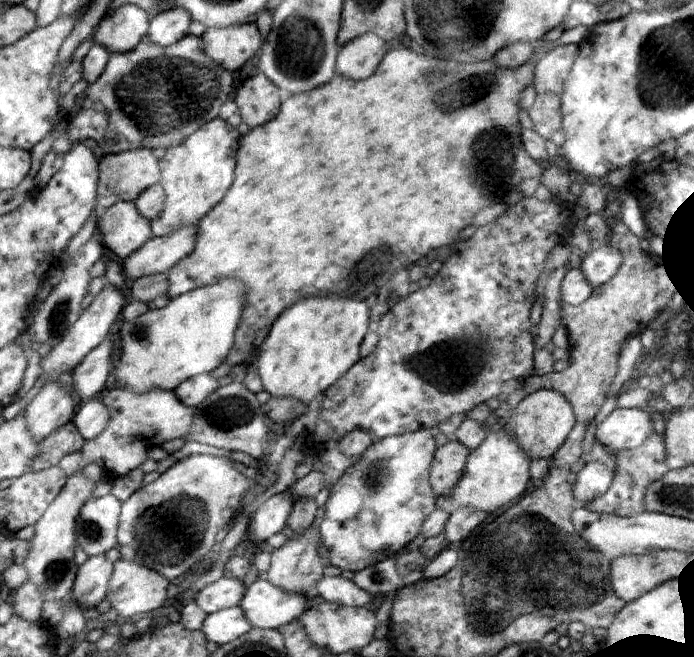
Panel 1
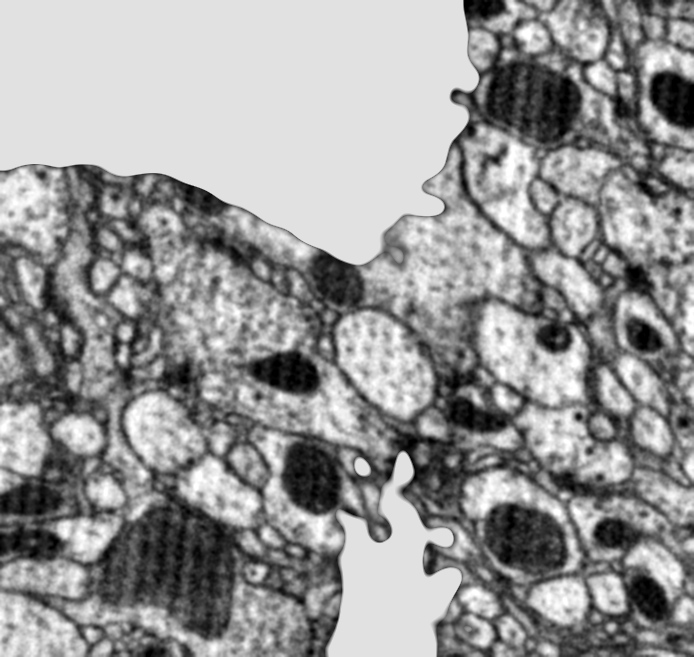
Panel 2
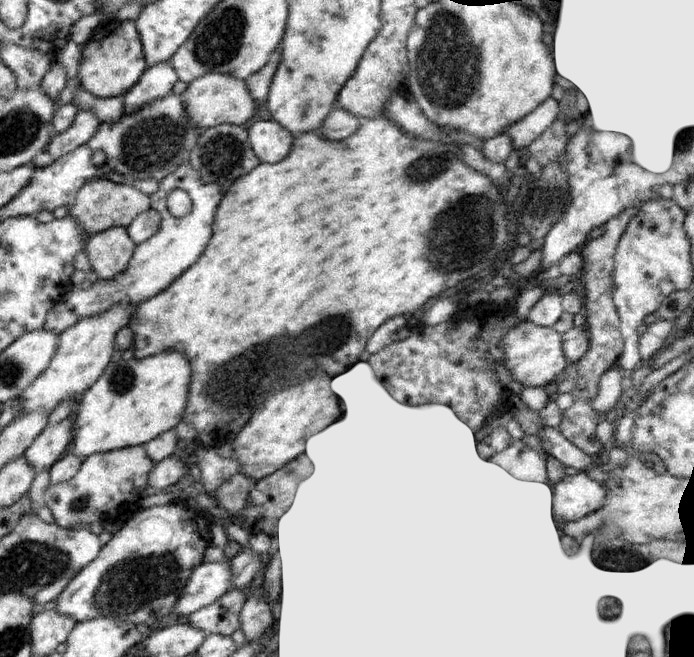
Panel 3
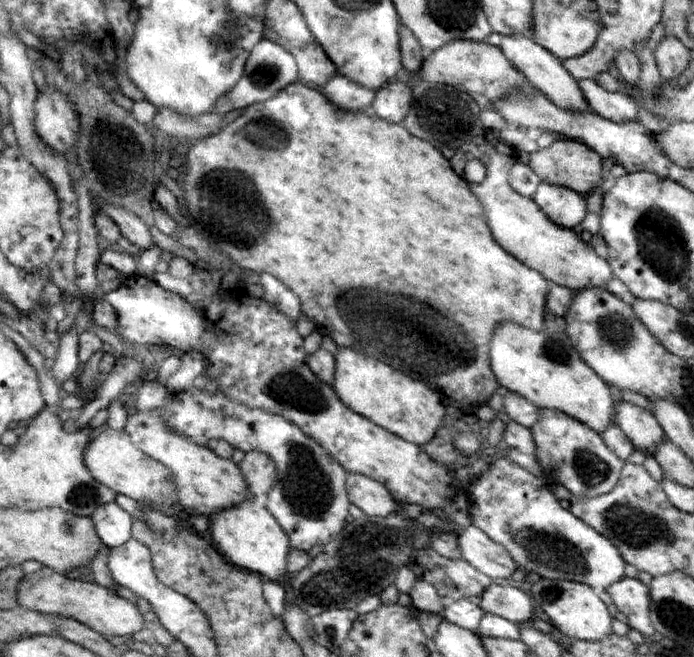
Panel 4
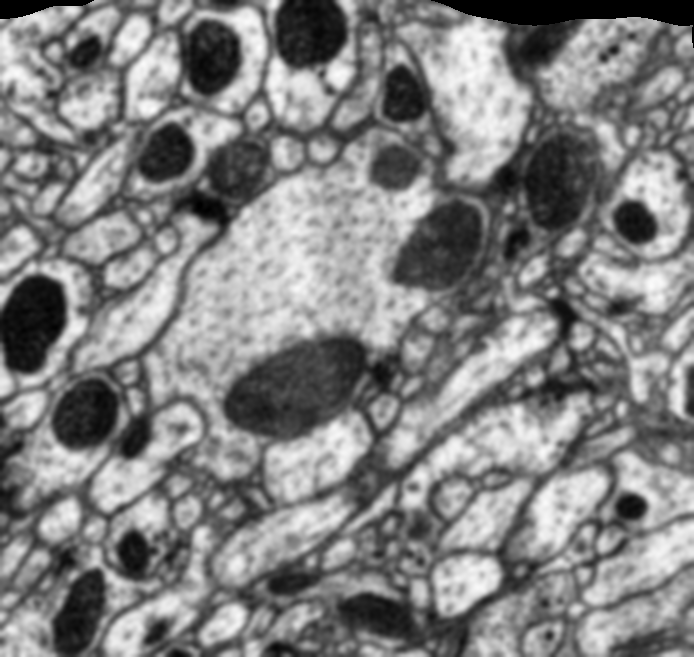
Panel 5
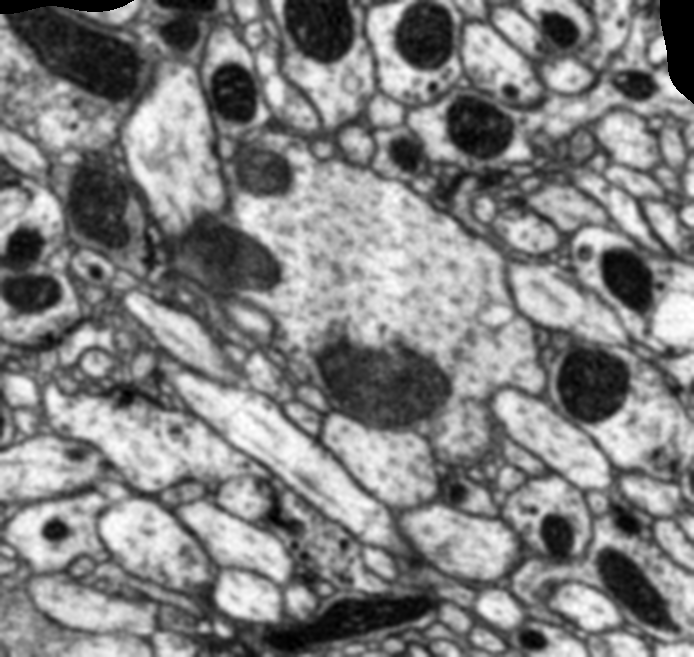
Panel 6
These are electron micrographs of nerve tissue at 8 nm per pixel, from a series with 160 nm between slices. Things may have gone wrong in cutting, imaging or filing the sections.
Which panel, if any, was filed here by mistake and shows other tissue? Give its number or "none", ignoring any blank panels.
none

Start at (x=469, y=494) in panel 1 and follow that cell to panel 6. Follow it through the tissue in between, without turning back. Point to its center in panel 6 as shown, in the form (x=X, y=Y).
(x=237, y=595)

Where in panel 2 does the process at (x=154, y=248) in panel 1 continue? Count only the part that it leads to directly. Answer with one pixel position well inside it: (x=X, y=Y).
(x=584, y=297)

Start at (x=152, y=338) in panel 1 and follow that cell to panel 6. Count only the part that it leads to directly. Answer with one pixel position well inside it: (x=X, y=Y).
(x=561, y=448)

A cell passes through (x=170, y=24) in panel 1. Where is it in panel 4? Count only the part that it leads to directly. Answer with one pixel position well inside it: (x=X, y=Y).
(x=543, y=73)

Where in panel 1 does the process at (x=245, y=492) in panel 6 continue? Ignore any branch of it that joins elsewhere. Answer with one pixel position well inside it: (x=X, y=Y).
(x=450, y=460)

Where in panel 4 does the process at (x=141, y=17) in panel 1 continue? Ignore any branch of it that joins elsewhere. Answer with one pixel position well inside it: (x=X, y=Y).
(x=564, y=23)

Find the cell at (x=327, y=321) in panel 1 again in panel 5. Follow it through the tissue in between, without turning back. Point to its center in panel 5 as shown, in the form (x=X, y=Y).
(x=295, y=471)

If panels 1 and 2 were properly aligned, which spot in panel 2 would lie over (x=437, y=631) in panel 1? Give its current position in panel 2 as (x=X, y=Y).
(x=256, y=631)

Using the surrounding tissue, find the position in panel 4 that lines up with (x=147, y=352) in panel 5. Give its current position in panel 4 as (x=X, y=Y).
(x=550, y=288)

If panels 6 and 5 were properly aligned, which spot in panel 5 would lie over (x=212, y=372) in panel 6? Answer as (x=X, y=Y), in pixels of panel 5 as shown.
(x=461, y=366)

